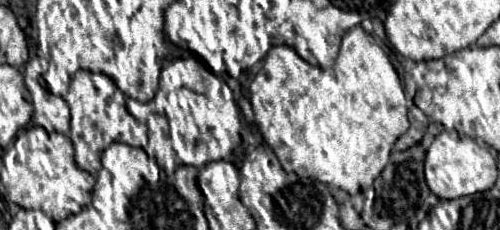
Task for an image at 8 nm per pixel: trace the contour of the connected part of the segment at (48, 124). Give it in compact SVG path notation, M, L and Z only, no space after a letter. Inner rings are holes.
M26 67L24 81L32 97L33 123L43 127L48 133L56 131L62 135L70 135L70 109L66 101L51 94L42 85L42 77L34 67Z

